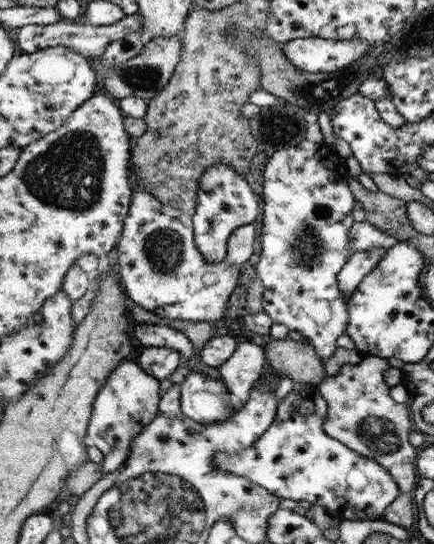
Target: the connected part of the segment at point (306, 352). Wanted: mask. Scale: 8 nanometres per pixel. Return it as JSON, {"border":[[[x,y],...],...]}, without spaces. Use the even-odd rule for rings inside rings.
{"border":[[[272,339],[266,345],[265,361],[279,375],[286,374],[293,384],[308,384],[318,387],[326,377],[325,365],[312,345],[295,344]]]}

